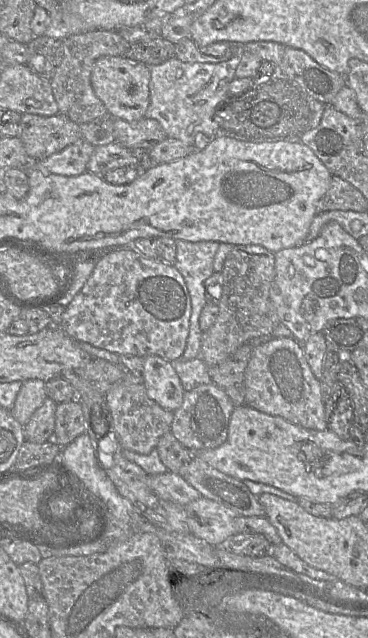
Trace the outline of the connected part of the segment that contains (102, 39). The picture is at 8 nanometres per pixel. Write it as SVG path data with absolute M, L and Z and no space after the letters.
M91 30L62 39L63 58L56 68L50 85L58 105L64 114L78 125L107 114L103 102L96 96L91 85L91 72L95 61L103 56L123 56L128 42L113 30Z

